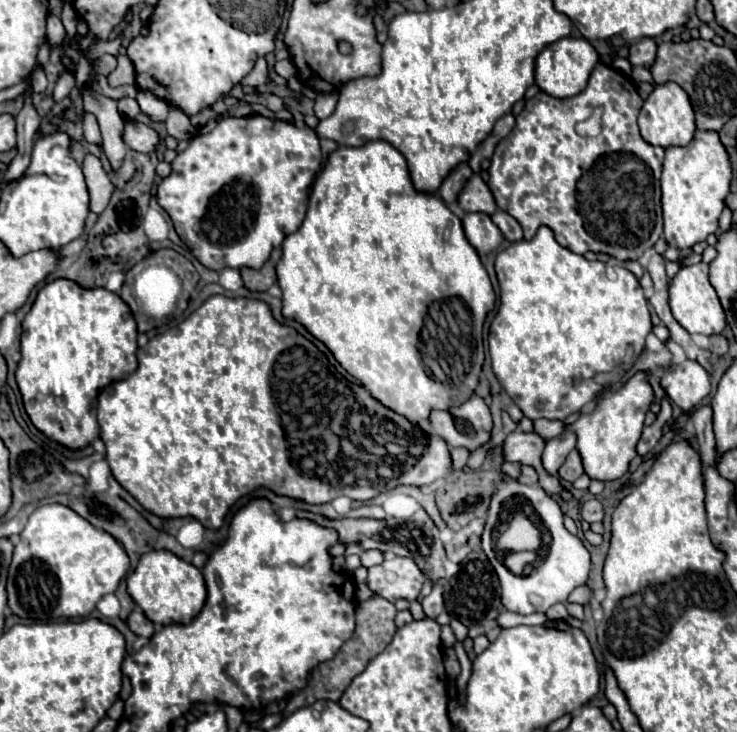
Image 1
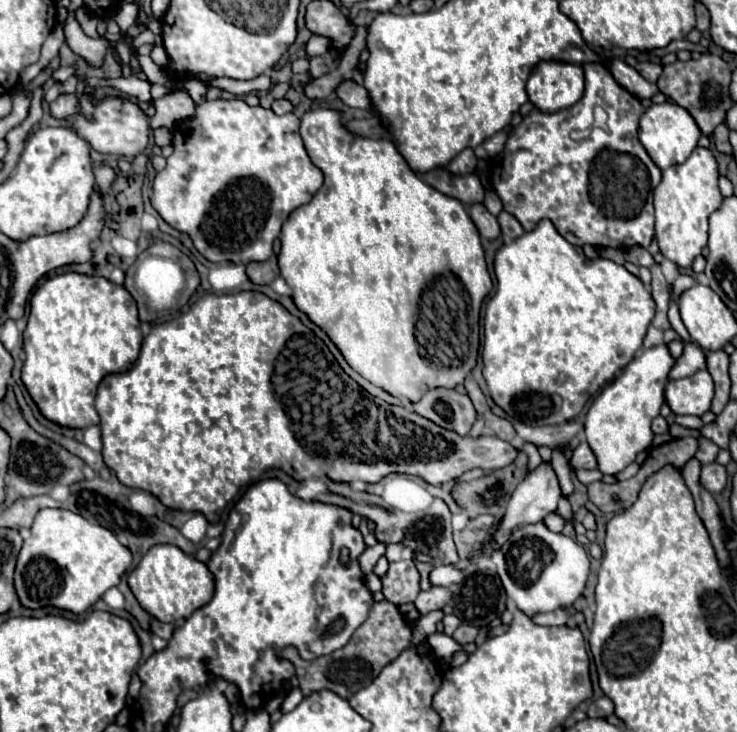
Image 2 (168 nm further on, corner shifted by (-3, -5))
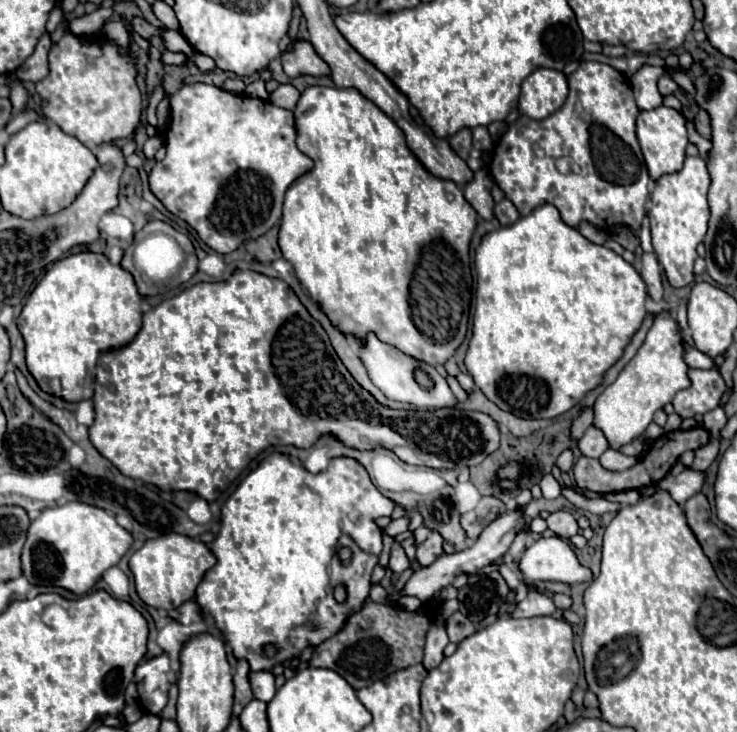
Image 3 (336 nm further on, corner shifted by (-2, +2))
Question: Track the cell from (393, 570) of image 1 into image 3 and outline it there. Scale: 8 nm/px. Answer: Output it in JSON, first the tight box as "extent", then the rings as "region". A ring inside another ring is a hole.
{"extent":[388,544,410,584],"region":[[[394,544],[394,546],[392,546],[388,568],[390,568],[390,572],[392,572],[392,584],[398,582],[400,574],[402,574],[406,568],[410,568],[410,560],[408,560],[408,556],[406,556],[406,552],[404,552],[404,548],[402,548],[400,544]]]}

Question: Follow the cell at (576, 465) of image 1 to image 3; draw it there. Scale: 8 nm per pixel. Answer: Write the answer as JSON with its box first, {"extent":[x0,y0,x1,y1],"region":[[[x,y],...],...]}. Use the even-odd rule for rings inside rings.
{"extent":[578,426,608,458],"region":[[[590,426],[584,432],[584,436],[578,440],[578,448],[580,448],[582,456],[600,458],[608,450],[608,440],[602,436],[602,432],[598,432],[598,428]]]}

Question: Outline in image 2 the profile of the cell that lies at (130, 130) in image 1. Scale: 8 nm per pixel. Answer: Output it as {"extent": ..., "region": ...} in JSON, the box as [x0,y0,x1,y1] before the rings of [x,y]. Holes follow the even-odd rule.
{"extent":[49,93,149,155],"region":[[[63,93],[53,103],[49,103],[49,113],[55,119],[71,121],[71,129],[83,137],[95,151],[99,153],[119,153],[119,155],[137,155],[147,147],[149,141],[149,121],[143,109],[127,99],[127,97],[113,97],[105,95],[93,107],[93,121],[81,113],[81,105],[75,93]]]}

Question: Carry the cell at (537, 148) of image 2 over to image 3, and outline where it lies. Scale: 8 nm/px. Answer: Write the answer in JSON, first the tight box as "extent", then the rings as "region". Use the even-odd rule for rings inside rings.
{"extent":[490,62,650,234],"region":[[[582,62],[568,78],[570,94],[560,110],[542,120],[522,116],[498,140],[490,164],[494,182],[518,208],[520,216],[528,216],[542,204],[552,204],[558,208],[564,224],[572,228],[578,228],[580,222],[588,222],[606,234],[614,234],[616,226],[628,226],[638,232],[646,216],[650,174],[636,138],[636,116],[640,114],[640,108],[634,100],[628,78],[602,62]],[[560,158],[570,160],[570,168],[566,172],[556,166]]]}

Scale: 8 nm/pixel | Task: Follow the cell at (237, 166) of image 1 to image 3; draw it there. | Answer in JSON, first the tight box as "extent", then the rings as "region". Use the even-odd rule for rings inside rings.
{"extent":[150,84,314,254],"region":[[[186,84],[180,92],[176,92],[172,96],[172,100],[170,100],[170,114],[172,114],[172,120],[170,120],[170,126],[168,126],[168,132],[166,132],[166,158],[160,160],[160,162],[156,162],[154,168],[152,168],[152,172],[150,172],[150,190],[164,204],[164,208],[170,214],[178,216],[180,220],[184,220],[186,224],[190,224],[198,232],[198,236],[202,238],[202,242],[208,244],[214,252],[220,252],[220,254],[228,254],[228,252],[238,250],[246,242],[264,236],[274,224],[278,224],[278,220],[282,216],[282,202],[284,202],[286,190],[290,188],[292,182],[296,182],[300,176],[304,176],[306,172],[310,172],[312,166],[314,166],[314,162],[306,154],[302,154],[298,150],[298,146],[296,146],[294,112],[278,108],[278,106],[274,106],[268,100],[252,98],[248,94],[232,94],[232,92],[228,92],[224,88],[218,88],[218,86],[210,86],[210,84]]]}

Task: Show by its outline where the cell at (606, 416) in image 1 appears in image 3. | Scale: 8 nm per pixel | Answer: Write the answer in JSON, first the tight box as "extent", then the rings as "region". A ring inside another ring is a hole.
{"extent":[594,312,690,450],"region":[[[662,312],[656,316],[636,356],[622,368],[618,378],[594,402],[594,426],[604,432],[612,450],[620,450],[624,444],[640,438],[652,422],[654,412],[668,404],[678,390],[690,386],[686,370],[688,366],[684,362],[680,328],[668,316],[668,312]]]}

